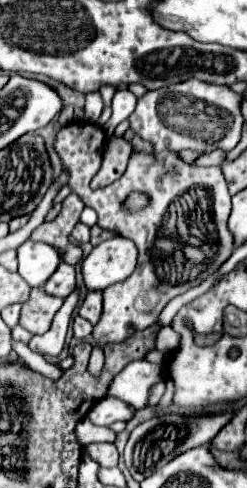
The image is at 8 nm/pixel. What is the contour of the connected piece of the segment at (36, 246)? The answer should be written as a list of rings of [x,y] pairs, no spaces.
[[[28,239],[18,247],[18,273],[30,287],[42,287],[58,263],[58,251],[48,243]]]

